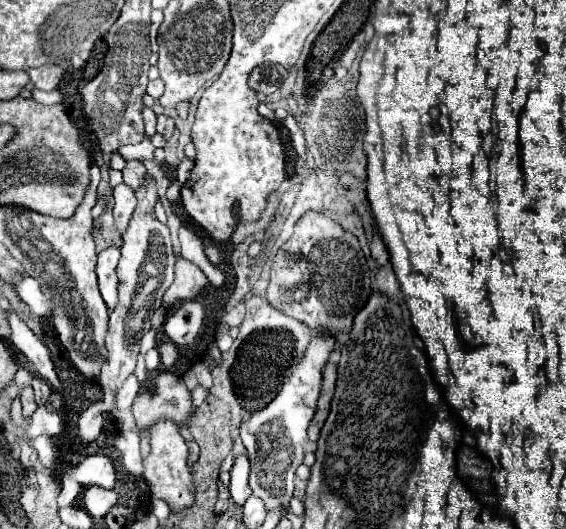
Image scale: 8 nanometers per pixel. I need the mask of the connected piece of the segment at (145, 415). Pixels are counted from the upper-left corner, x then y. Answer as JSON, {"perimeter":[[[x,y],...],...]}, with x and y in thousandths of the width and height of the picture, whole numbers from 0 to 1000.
{"perimeter":[[[283,703],[272,715],[272,733],[240,749],[233,779],[247,813],[269,809],[279,794],[304,794],[311,805],[325,805],[339,775],[339,749],[325,718],[304,703]]]}

